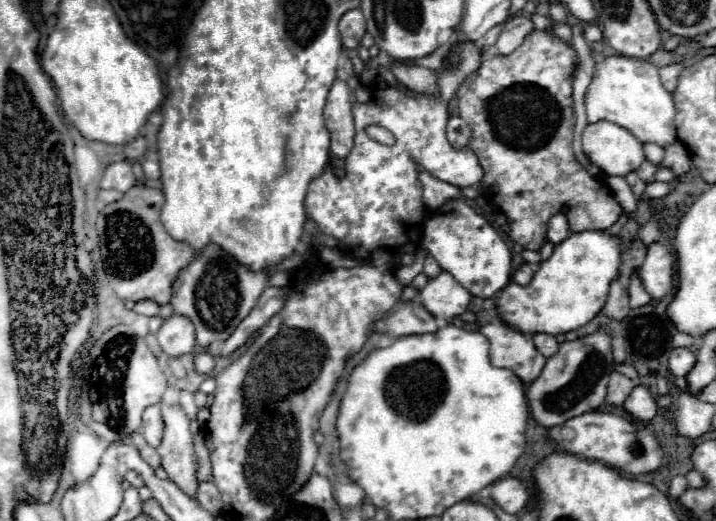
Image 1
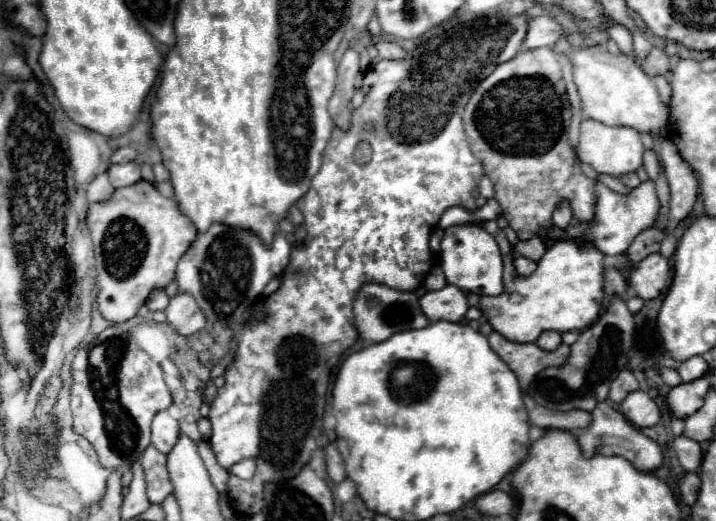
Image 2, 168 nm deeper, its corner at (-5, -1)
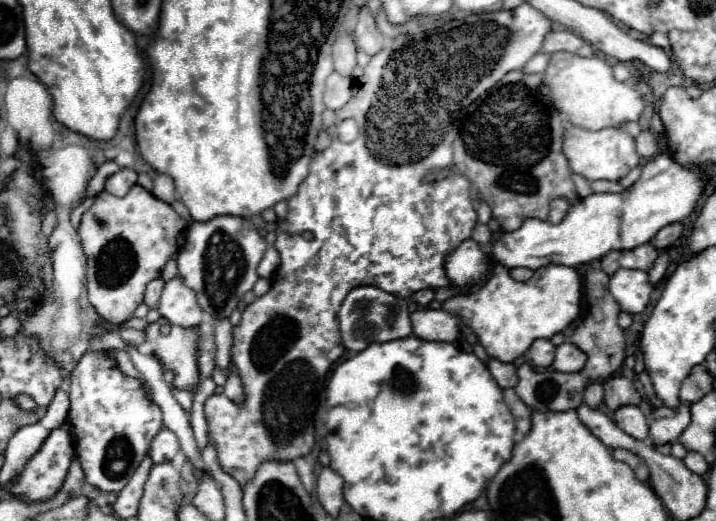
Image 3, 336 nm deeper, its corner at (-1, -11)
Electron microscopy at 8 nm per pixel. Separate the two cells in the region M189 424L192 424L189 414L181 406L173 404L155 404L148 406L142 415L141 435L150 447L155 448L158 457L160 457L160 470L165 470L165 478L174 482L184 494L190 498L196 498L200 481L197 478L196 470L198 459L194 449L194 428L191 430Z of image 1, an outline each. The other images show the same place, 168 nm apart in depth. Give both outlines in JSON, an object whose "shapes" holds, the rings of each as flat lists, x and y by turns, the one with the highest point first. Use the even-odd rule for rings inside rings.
{"shapes":[[[162,404,148,406,142,415,141,435,152,448,160,446,164,433]],[[162,404,162,415,164,419,164,433,160,446,155,448,158,457,160,457,160,470,165,470,165,478,174,482,184,494,190,498,196,498,200,481,197,478,196,470,198,459,194,449,194,428,191,430,189,424,192,424,189,414,181,406,173,404]]]}

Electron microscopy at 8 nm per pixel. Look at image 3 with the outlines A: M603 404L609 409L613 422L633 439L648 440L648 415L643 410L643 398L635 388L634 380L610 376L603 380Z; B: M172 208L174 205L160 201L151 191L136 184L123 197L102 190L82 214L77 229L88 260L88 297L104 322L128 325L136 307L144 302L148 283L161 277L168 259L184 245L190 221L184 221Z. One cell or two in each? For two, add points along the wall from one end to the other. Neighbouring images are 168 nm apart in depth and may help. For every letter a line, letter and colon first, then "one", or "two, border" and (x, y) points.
A: two, border (641, 406), (625, 404), (610, 413)
B: one

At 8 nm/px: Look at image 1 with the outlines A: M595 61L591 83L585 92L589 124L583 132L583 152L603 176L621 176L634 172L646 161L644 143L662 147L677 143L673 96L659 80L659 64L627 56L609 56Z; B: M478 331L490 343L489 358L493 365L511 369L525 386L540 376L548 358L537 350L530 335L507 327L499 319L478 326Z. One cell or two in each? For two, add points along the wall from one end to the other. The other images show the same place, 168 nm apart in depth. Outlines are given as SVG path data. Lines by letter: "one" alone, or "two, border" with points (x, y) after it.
A: two, border (589, 123), (608, 120), (625, 127), (643, 143)
B: one

